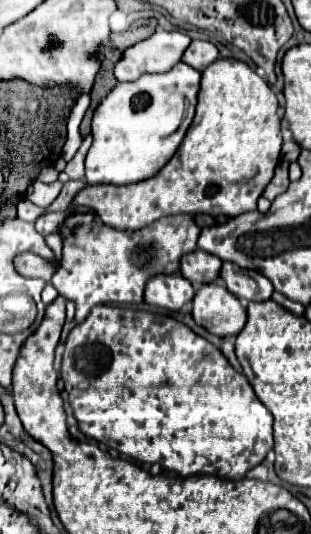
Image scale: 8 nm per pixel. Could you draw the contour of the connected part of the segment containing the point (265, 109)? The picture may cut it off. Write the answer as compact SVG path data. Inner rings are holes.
M218 58L202 72L196 116L192 120L194 136L178 148L178 174L174 174L170 162L170 168L164 166L154 178L134 184L88 184L74 196L70 207L60 214L61 218L59 214L46 213L36 220L35 229L44 237L59 232L65 212L74 211L78 206L92 208L106 226L118 230L138 230L172 214L210 214L216 218L256 210L256 202L272 180L280 160L282 132L276 110L278 100L274 92L248 64ZM168 172L172 174L170 178L164 176Z

